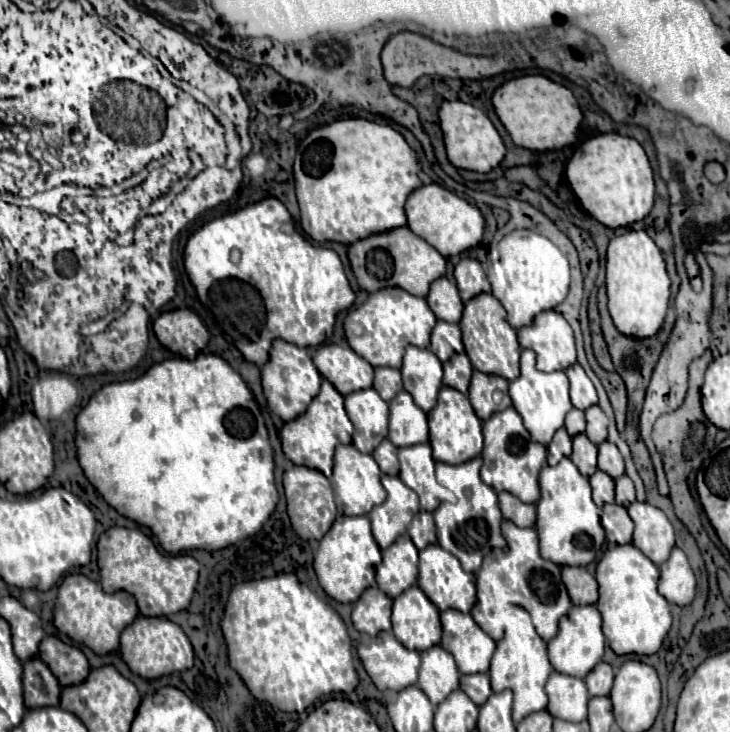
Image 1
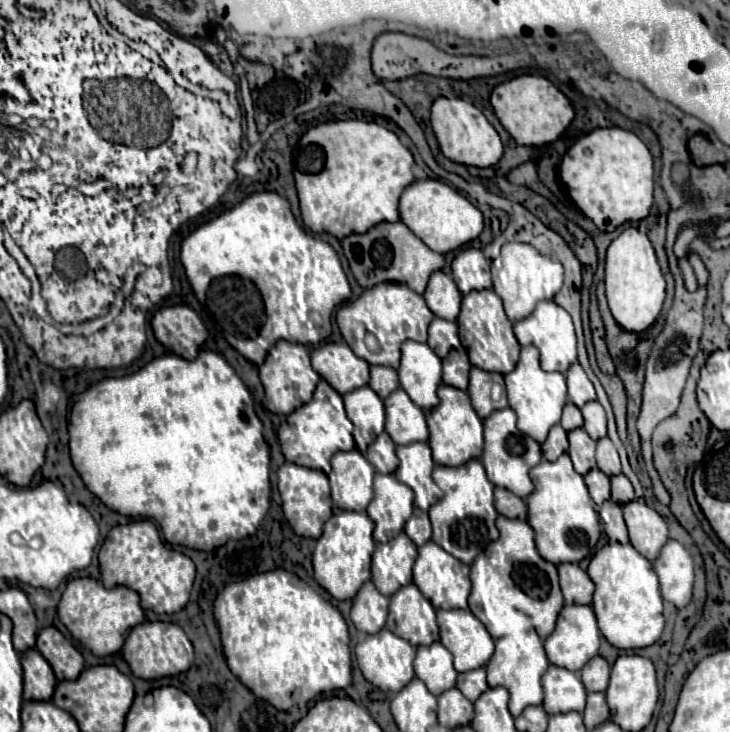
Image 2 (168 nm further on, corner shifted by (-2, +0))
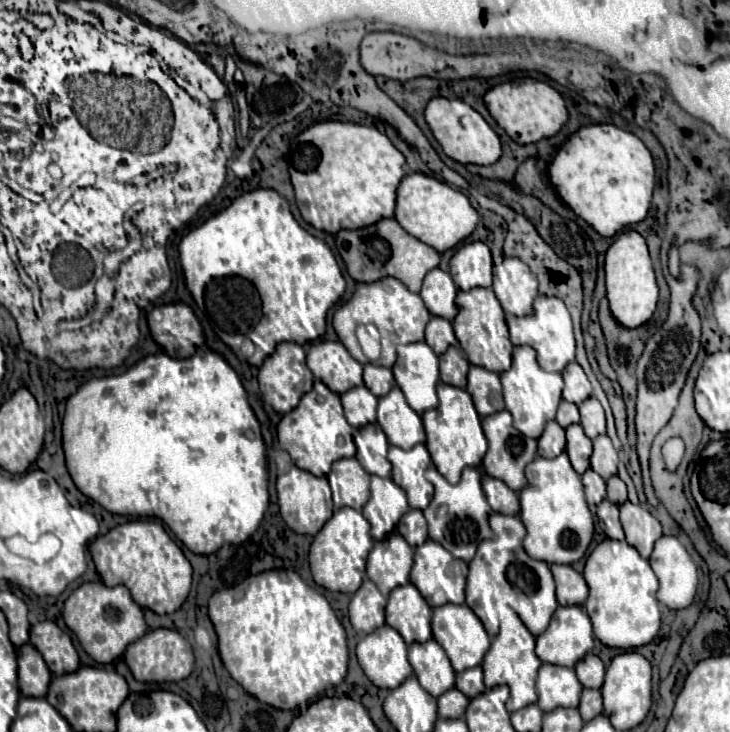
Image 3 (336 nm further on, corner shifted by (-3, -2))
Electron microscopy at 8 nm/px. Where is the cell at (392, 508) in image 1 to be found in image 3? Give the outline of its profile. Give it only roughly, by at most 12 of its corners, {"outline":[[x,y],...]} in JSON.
{"outline":[[371,477],[363,515],[373,539],[385,539],[409,511],[405,491]]}

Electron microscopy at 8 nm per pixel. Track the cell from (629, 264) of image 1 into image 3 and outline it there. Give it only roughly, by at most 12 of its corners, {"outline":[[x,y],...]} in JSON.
{"outline":[[645,239],[605,253],[606,295],[623,327],[651,319],[659,289]]}

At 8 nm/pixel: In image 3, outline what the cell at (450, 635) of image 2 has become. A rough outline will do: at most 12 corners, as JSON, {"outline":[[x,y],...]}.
{"outline":[[467,605],[433,607],[433,639],[457,673],[483,661],[491,639]]}

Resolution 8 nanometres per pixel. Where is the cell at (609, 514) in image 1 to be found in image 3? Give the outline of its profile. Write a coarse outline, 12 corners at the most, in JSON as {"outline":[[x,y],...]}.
{"outline":[[603,499],[599,527],[607,537],[625,541],[619,507]]}

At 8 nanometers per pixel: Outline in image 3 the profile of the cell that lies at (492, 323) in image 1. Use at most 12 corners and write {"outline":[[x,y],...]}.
{"outline":[[493,289],[457,293],[469,363],[503,373],[513,345]]}

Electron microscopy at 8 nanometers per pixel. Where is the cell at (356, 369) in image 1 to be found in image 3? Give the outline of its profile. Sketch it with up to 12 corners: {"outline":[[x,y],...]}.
{"outline":[[317,341],[307,367],[331,391],[363,385],[341,341]]}

